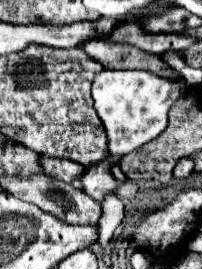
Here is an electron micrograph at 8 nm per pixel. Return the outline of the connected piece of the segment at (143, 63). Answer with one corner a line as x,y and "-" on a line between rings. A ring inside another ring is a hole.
89,41
87,45
83,45
83,51
107,69
147,69
161,77
179,77
179,73
173,71
167,63
163,63
161,57
143,53
141,49
135,49
131,45
111,41

